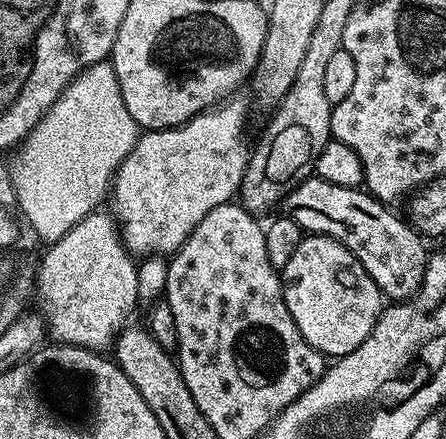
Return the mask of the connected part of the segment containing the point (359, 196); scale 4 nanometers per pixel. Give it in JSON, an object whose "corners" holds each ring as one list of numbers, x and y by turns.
{"corners":[[315,175,307,177,297,189,291,189,282,209,293,217,305,234,332,237,362,263,381,294,393,302,409,300,420,290,430,256,425,238,403,216,391,213,385,202,377,201,363,188,338,187]]}

